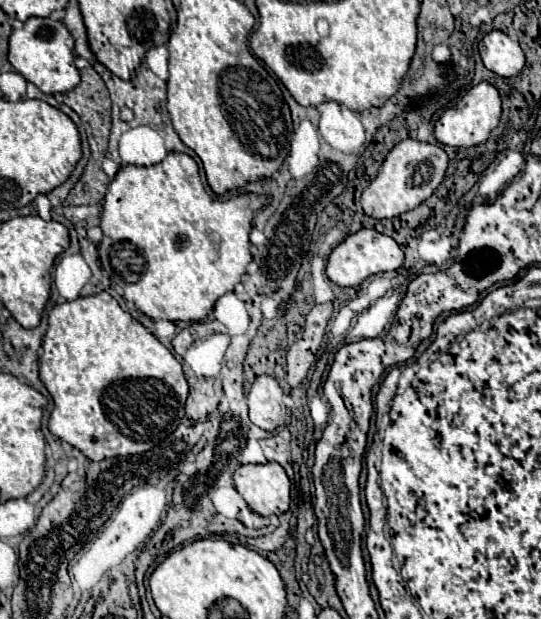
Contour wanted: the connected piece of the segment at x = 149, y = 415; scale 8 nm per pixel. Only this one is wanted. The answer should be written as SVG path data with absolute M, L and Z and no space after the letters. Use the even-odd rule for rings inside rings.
M108 292L92 294L52 308L42 342L40 380L54 400L54 410L48 422L50 432L78 448L94 462L112 456L146 452L170 436L184 418L188 384L180 362L166 346L158 342L154 334L150 334L136 318L122 310Z

